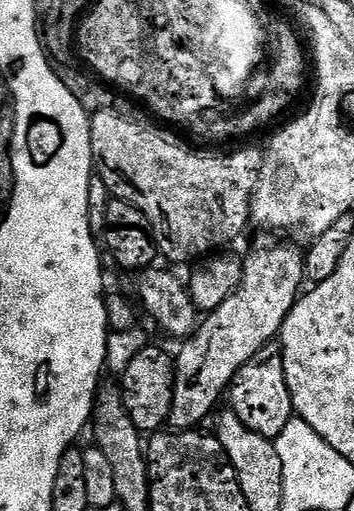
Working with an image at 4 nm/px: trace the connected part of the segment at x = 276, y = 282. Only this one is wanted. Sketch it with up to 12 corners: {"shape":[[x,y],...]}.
{"shape":[[304,252],[245,257],[176,352],[171,429],[197,429],[281,333]]}

